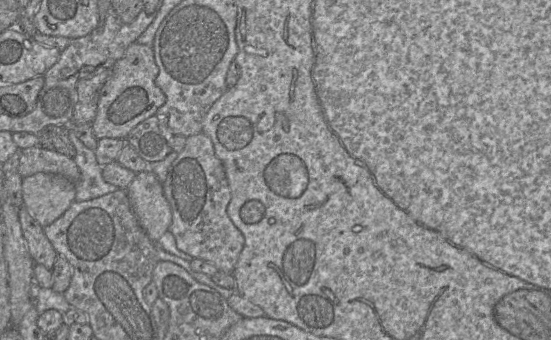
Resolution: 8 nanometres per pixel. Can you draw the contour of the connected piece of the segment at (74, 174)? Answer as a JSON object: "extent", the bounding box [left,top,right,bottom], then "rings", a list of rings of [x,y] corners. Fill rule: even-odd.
{"extent":[18,146,80,184],"rings":[[[41,146],[21,150],[18,172],[22,178],[37,173],[63,176],[74,184],[80,180],[80,170],[72,158],[50,151]]]}

